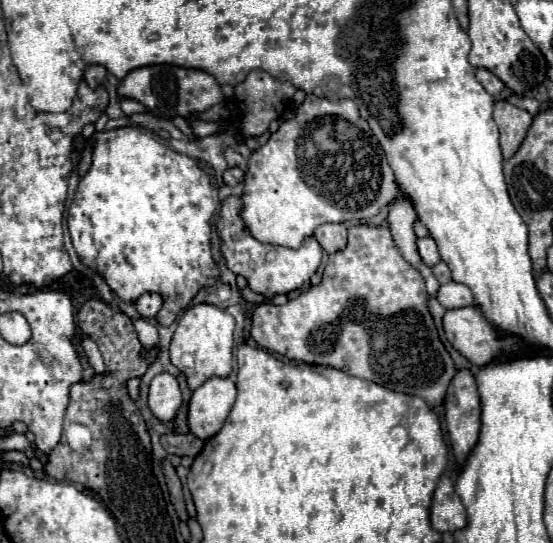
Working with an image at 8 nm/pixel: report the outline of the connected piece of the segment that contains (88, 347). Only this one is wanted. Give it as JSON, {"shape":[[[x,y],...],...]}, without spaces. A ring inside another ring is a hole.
{"shape":[[[82,334],[80,345],[84,351],[85,357],[94,369],[95,373],[100,375],[106,374],[107,371],[103,357],[94,340],[90,339],[87,335]]]}

